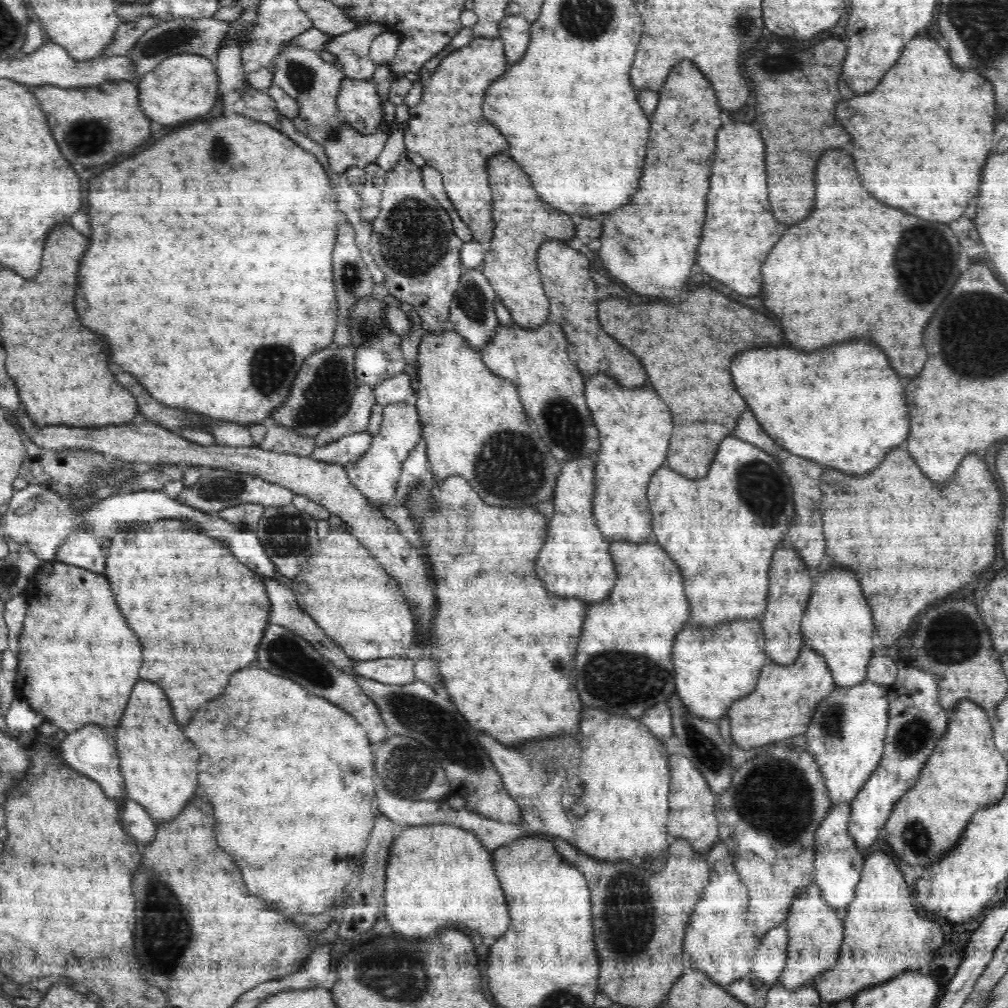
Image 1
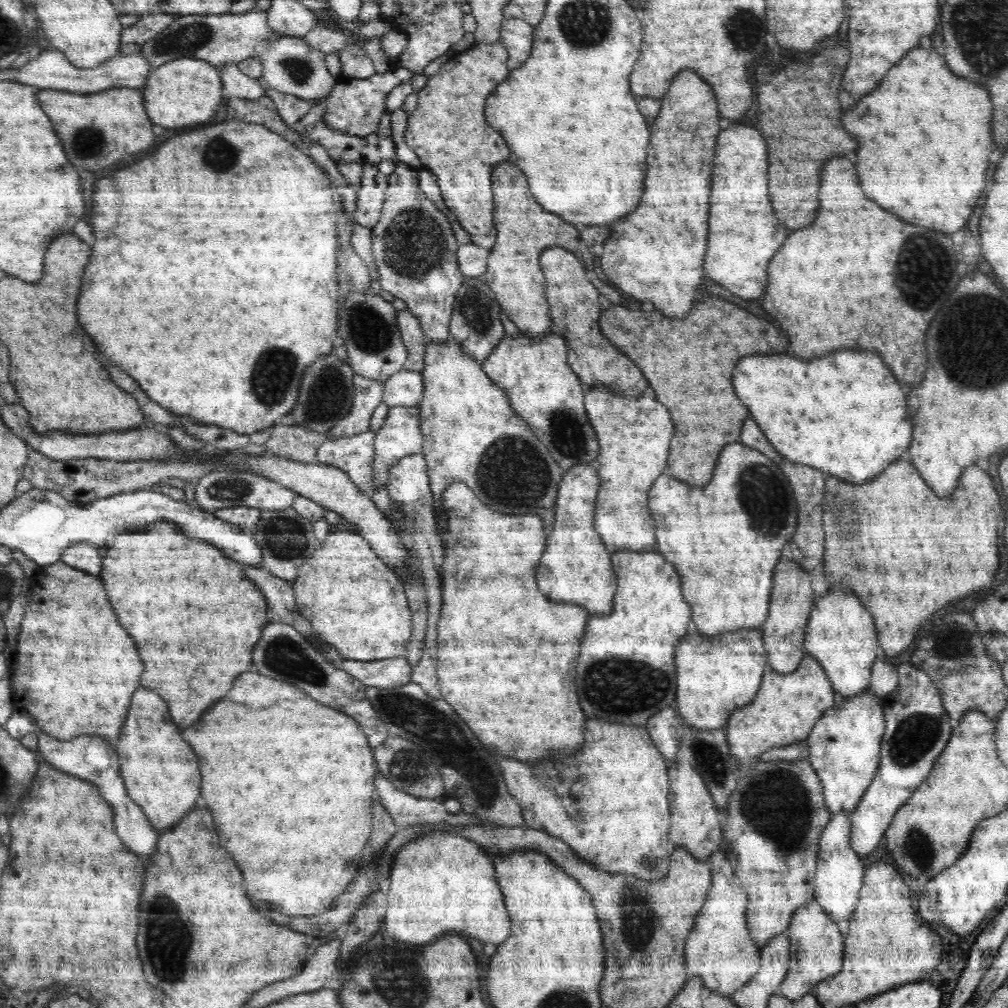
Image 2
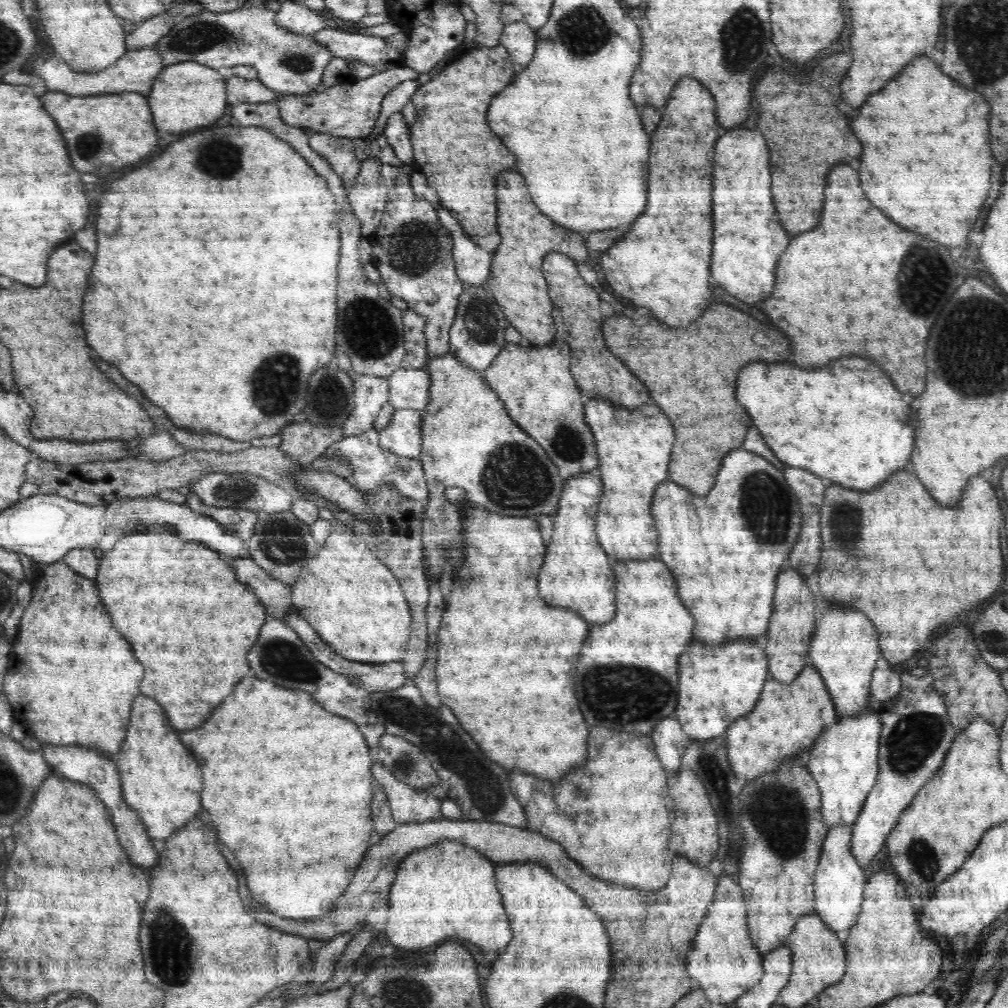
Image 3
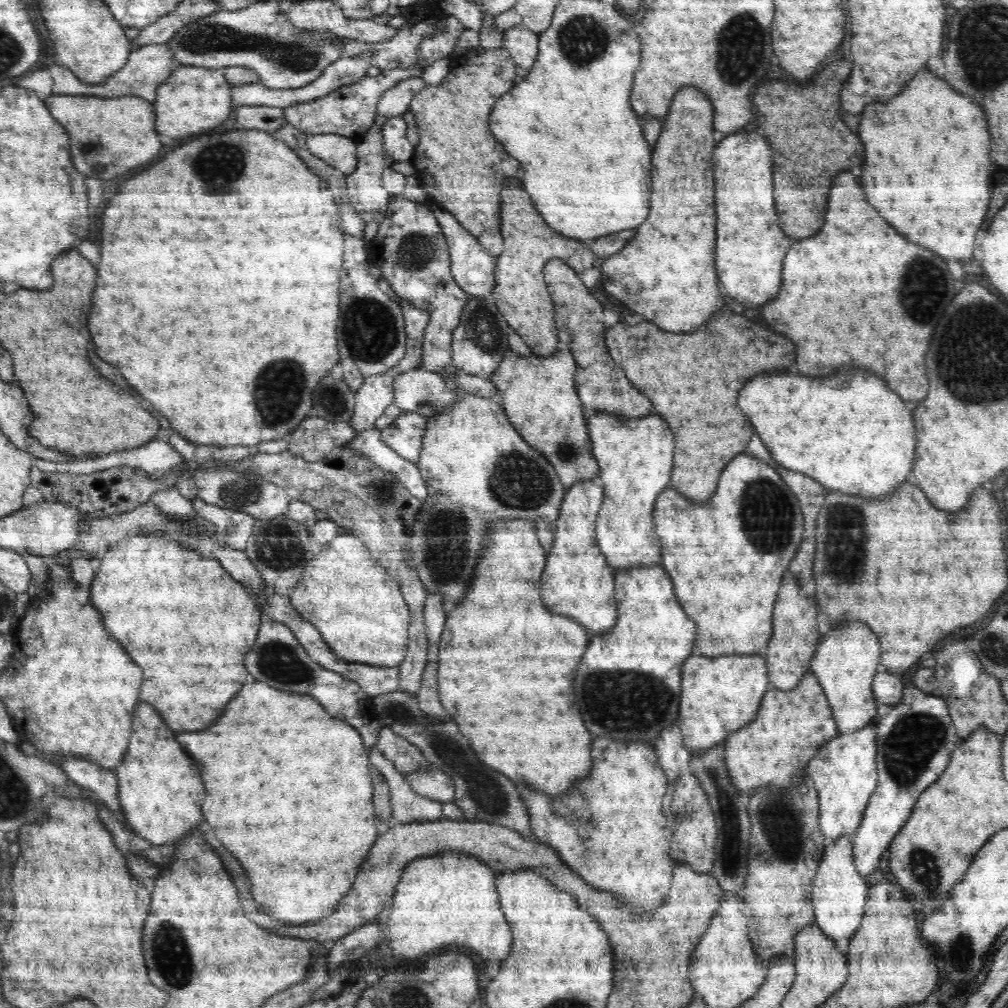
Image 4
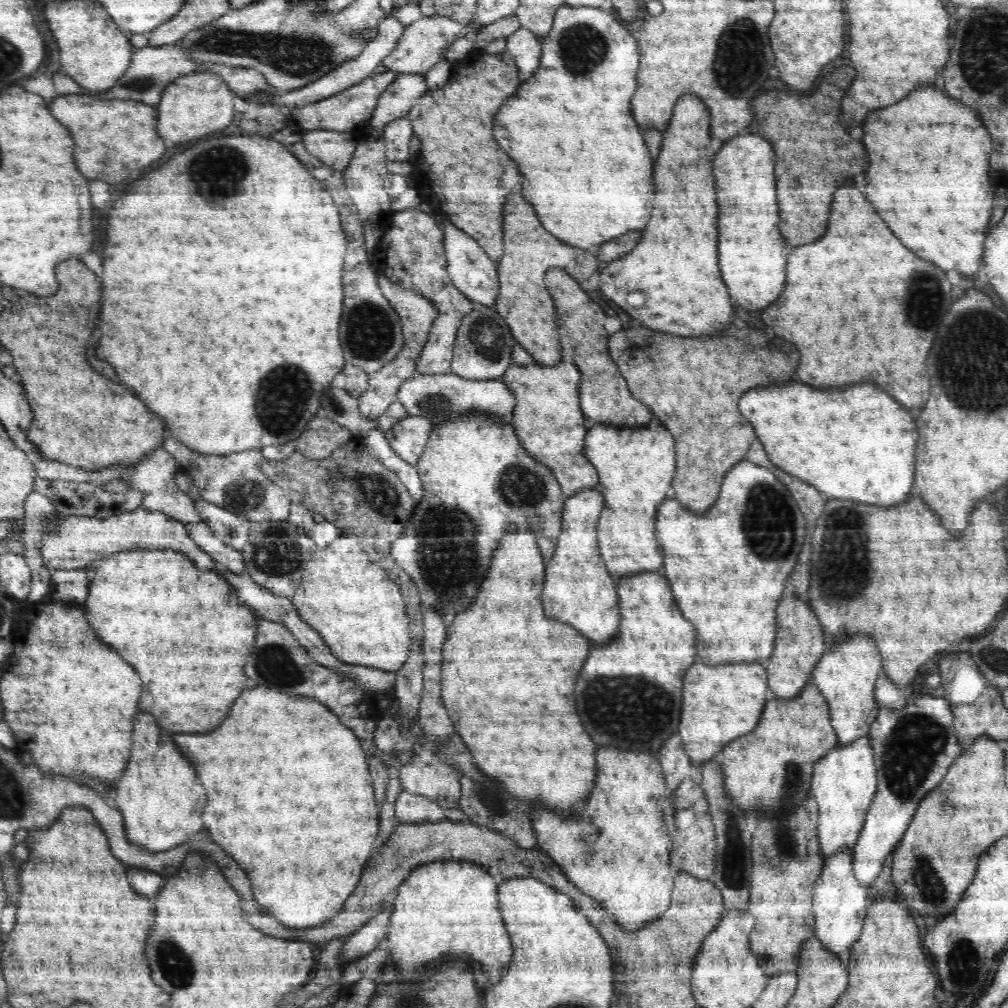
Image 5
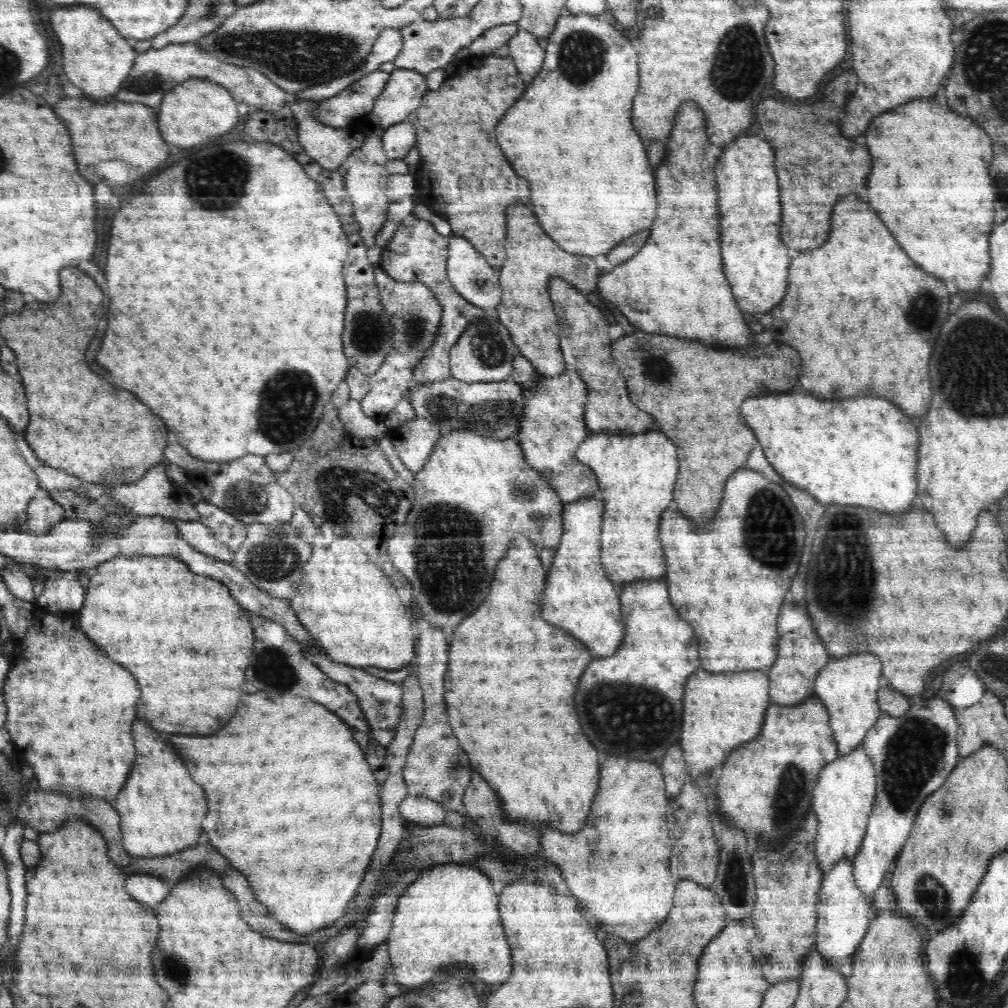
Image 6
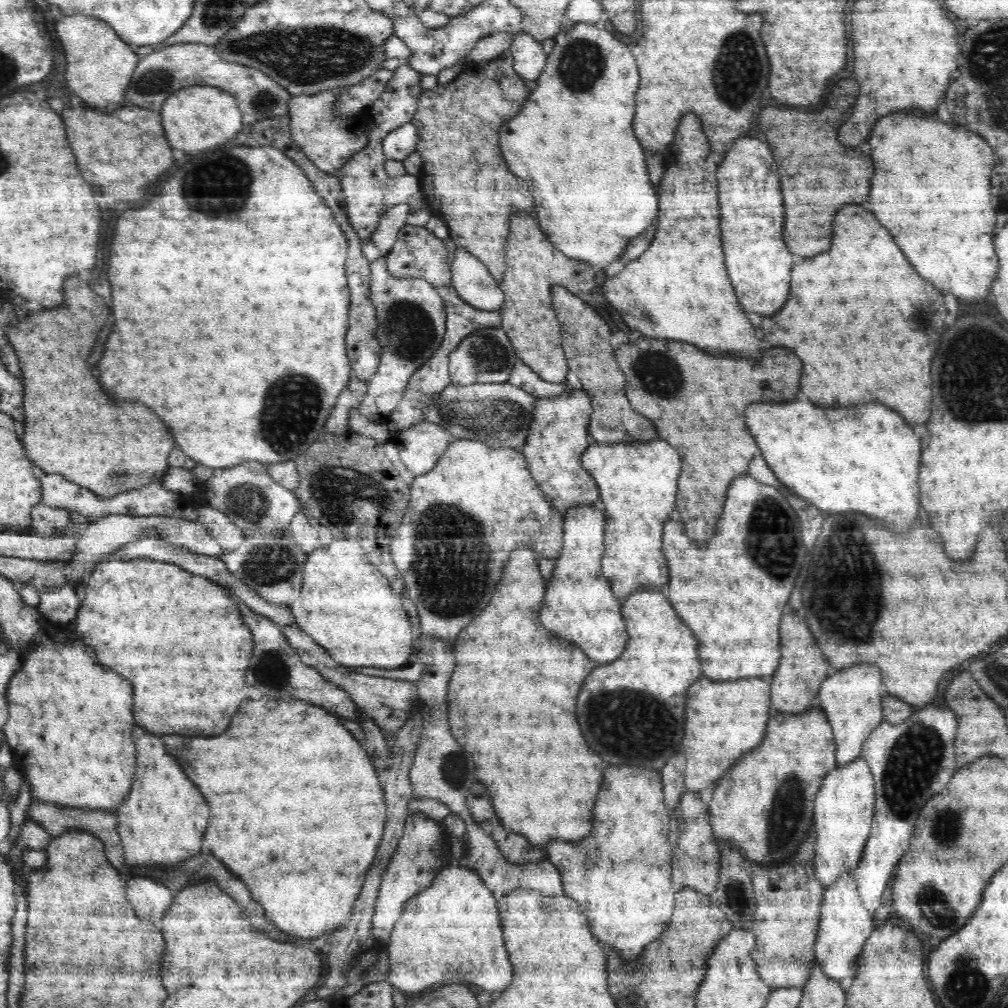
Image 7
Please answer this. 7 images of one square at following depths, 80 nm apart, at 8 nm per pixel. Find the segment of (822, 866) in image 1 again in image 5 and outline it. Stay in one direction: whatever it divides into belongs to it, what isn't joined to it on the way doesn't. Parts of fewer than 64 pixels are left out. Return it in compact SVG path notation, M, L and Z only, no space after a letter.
M838 850L834 856L824 859L823 870L814 885L815 937L822 946L834 954L852 950L860 938L866 916L866 906L873 896L869 888L862 886L853 874L853 851Z

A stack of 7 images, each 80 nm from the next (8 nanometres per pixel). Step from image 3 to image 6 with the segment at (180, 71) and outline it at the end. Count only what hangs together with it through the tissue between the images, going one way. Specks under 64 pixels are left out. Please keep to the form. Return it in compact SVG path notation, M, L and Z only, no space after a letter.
M190 78L166 92L160 108L160 132L162 138L178 148L190 148L206 144L218 136L228 134L239 122L238 109L230 91L205 78Z

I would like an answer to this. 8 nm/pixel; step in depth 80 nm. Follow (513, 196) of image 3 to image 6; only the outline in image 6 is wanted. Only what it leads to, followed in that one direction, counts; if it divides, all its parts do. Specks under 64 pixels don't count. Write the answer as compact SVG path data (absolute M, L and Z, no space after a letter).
M522 204L506 210L506 258L499 272L502 296L494 310L499 321L507 328L518 353L527 358L539 374L554 378L565 372L565 360L559 347L559 326L555 308L548 290L550 278L561 278L580 292L597 290L600 269L594 258L583 254L570 254L543 231L537 215Z

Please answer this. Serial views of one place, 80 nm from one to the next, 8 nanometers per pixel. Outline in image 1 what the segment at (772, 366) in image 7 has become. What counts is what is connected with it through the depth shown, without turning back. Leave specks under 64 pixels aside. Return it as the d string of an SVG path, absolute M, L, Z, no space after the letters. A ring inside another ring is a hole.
M698 288L684 304L674 306L644 304L644 310L632 310L634 306L620 298L608 298L597 305L601 327L637 355L650 384L670 406L674 434L670 436L666 466L674 466L678 474L702 478L710 468L710 462L714 462L718 438L726 434L728 426L732 434L738 414L748 409L736 388L730 386L732 378L726 374L726 370L730 370L730 358L734 358L742 346L770 346L770 342L782 342L782 330L766 316L752 312L737 301L732 302L726 295L710 288ZM666 342L672 342L674 346L662 346ZM720 374L726 376L720 378Z

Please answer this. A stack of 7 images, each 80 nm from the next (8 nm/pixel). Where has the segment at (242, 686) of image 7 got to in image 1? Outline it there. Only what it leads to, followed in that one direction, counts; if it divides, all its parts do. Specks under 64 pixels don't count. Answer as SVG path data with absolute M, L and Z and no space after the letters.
M162 518L152 522L126 523L122 527L117 527L106 542L104 575L110 574L106 577L110 578L110 582L114 582L114 594L118 594L118 606L122 606L122 614L126 614L126 622L130 622L130 626L134 626L134 632L138 634L138 638L142 638L144 664L140 668L140 678L154 678L154 682L162 682L162 690L166 690L166 696L170 698L170 706L174 710L174 718L178 724L190 722L190 718L194 716L194 708L198 708L204 702L208 702L210 698L216 698L218 694L222 694L222 690L226 688L226 682L230 680L230 674L234 670L240 670L242 666L248 666L252 660L256 660L256 650L260 646L260 640L271 625L270 600L264 581L245 564L240 564L230 554L226 544L222 544L214 538L208 538L204 534L196 534L192 524L198 526L198 523L186 518Z

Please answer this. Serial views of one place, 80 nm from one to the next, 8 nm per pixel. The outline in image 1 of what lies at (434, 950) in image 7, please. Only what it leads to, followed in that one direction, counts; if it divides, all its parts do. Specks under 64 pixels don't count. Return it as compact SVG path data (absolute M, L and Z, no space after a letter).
M432 823L424 826L404 827L394 842L391 843L387 856L386 888L383 906L385 908L385 917L388 918L390 928L392 930L398 930L398 934L410 934L410 938L422 938L422 936L428 936L430 932L440 930L442 926L464 926L464 928L470 928L470 930L478 932L480 936L498 938L498 934L502 934L502 930L506 930L506 926L510 924L508 906L504 902L506 898L504 898L504 892L502 892L503 888L494 871L493 855L485 849L485 845L481 842L481 839L473 831L466 830L465 827L457 826L454 823Z

